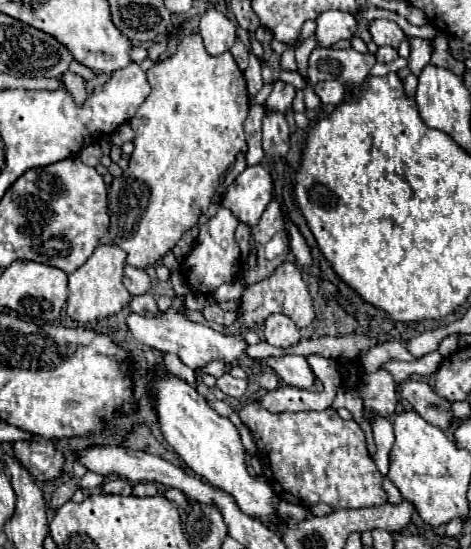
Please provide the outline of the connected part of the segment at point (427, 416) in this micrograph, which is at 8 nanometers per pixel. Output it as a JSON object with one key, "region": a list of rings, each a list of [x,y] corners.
{"region":[[[407,381],[399,387],[401,399],[409,401],[415,411],[431,425],[439,429],[447,429],[453,421],[451,403],[441,399],[427,383],[423,381]]]}

